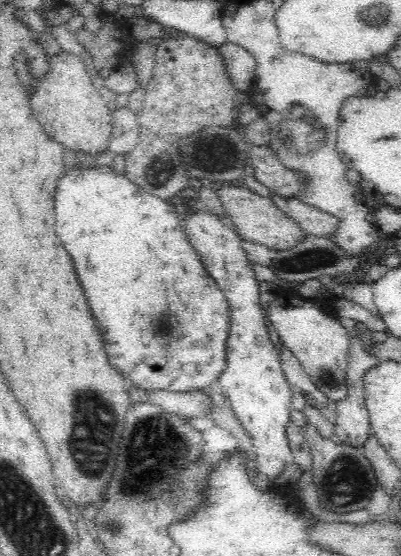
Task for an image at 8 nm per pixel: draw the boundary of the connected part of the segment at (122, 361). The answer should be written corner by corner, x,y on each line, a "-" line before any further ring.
96,166
96,168
80,168
80,170
72,170
66,172
62,180
58,180
58,188
56,188
56,202
54,202
54,210
56,210
56,234
62,240
64,248
68,250
72,262
74,262
74,272
78,274
78,282
82,286
82,292
86,294
86,302
90,308
92,318
96,320
102,338
104,338
104,346
106,346
106,356
108,362
116,368
120,375
125,378
128,386
136,386
140,390
148,392
156,392
156,390
165,390
166,392
194,392
201,391
209,386
214,380
218,379
222,370
226,368
226,340
230,330
230,309
219,289
216,281
204,270
199,256
189,243
185,231
182,231
180,222
176,217
177,214
173,205
167,203
157,196
148,194
143,188
130,184
124,173
116,173
110,166

